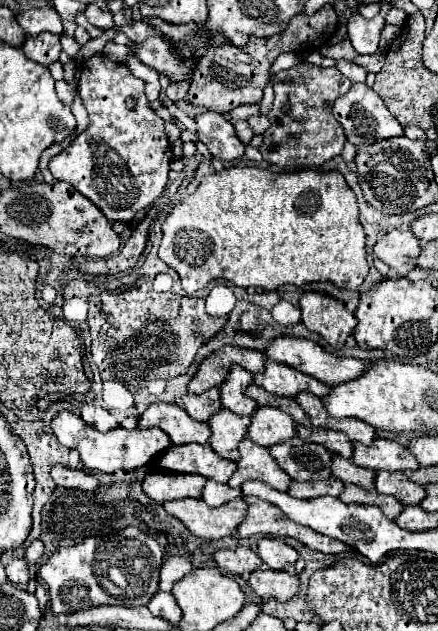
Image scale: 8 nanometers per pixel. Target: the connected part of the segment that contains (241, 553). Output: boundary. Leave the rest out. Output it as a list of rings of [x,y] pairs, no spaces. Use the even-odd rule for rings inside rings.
[[[239,546],[235,550],[217,550],[215,552],[215,562],[223,572],[229,574],[251,574],[261,568],[261,558],[257,552],[249,546]]]

